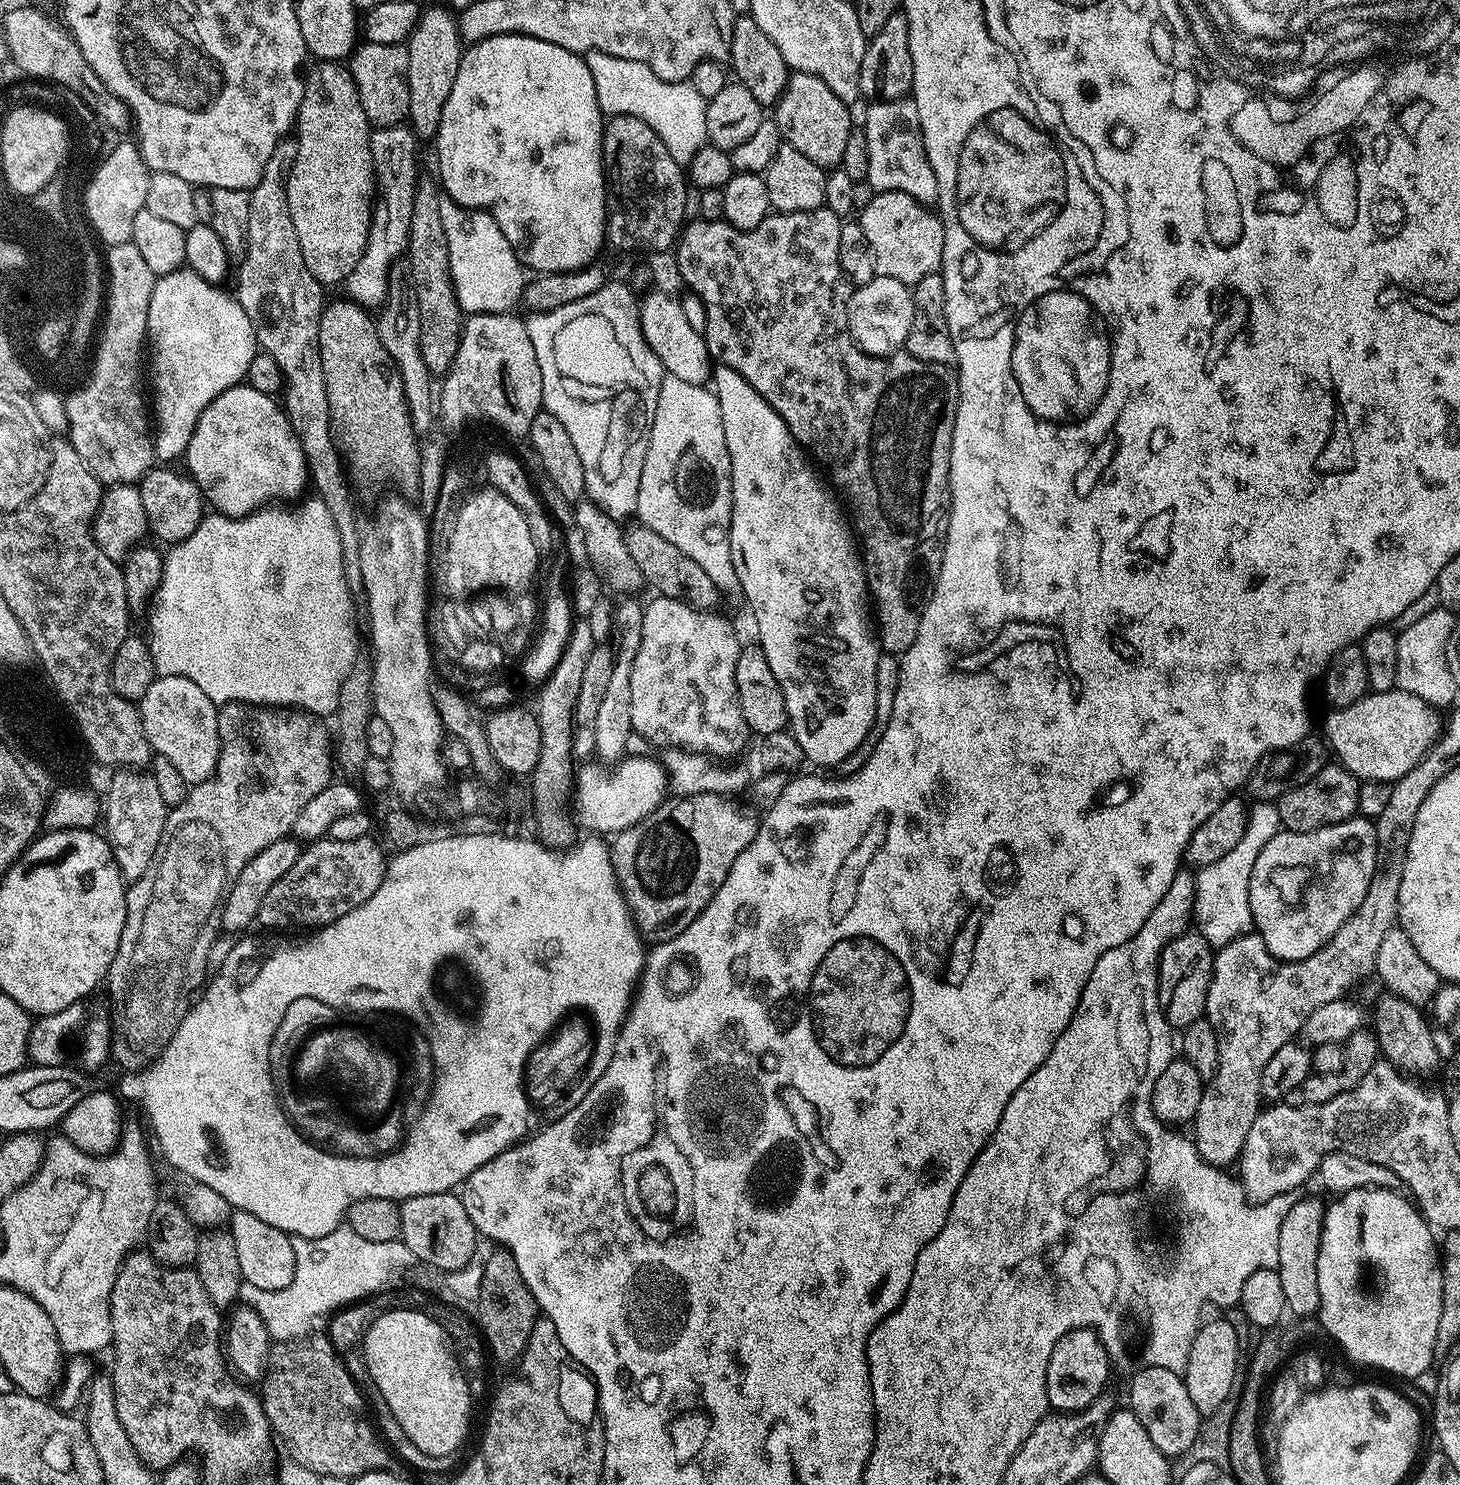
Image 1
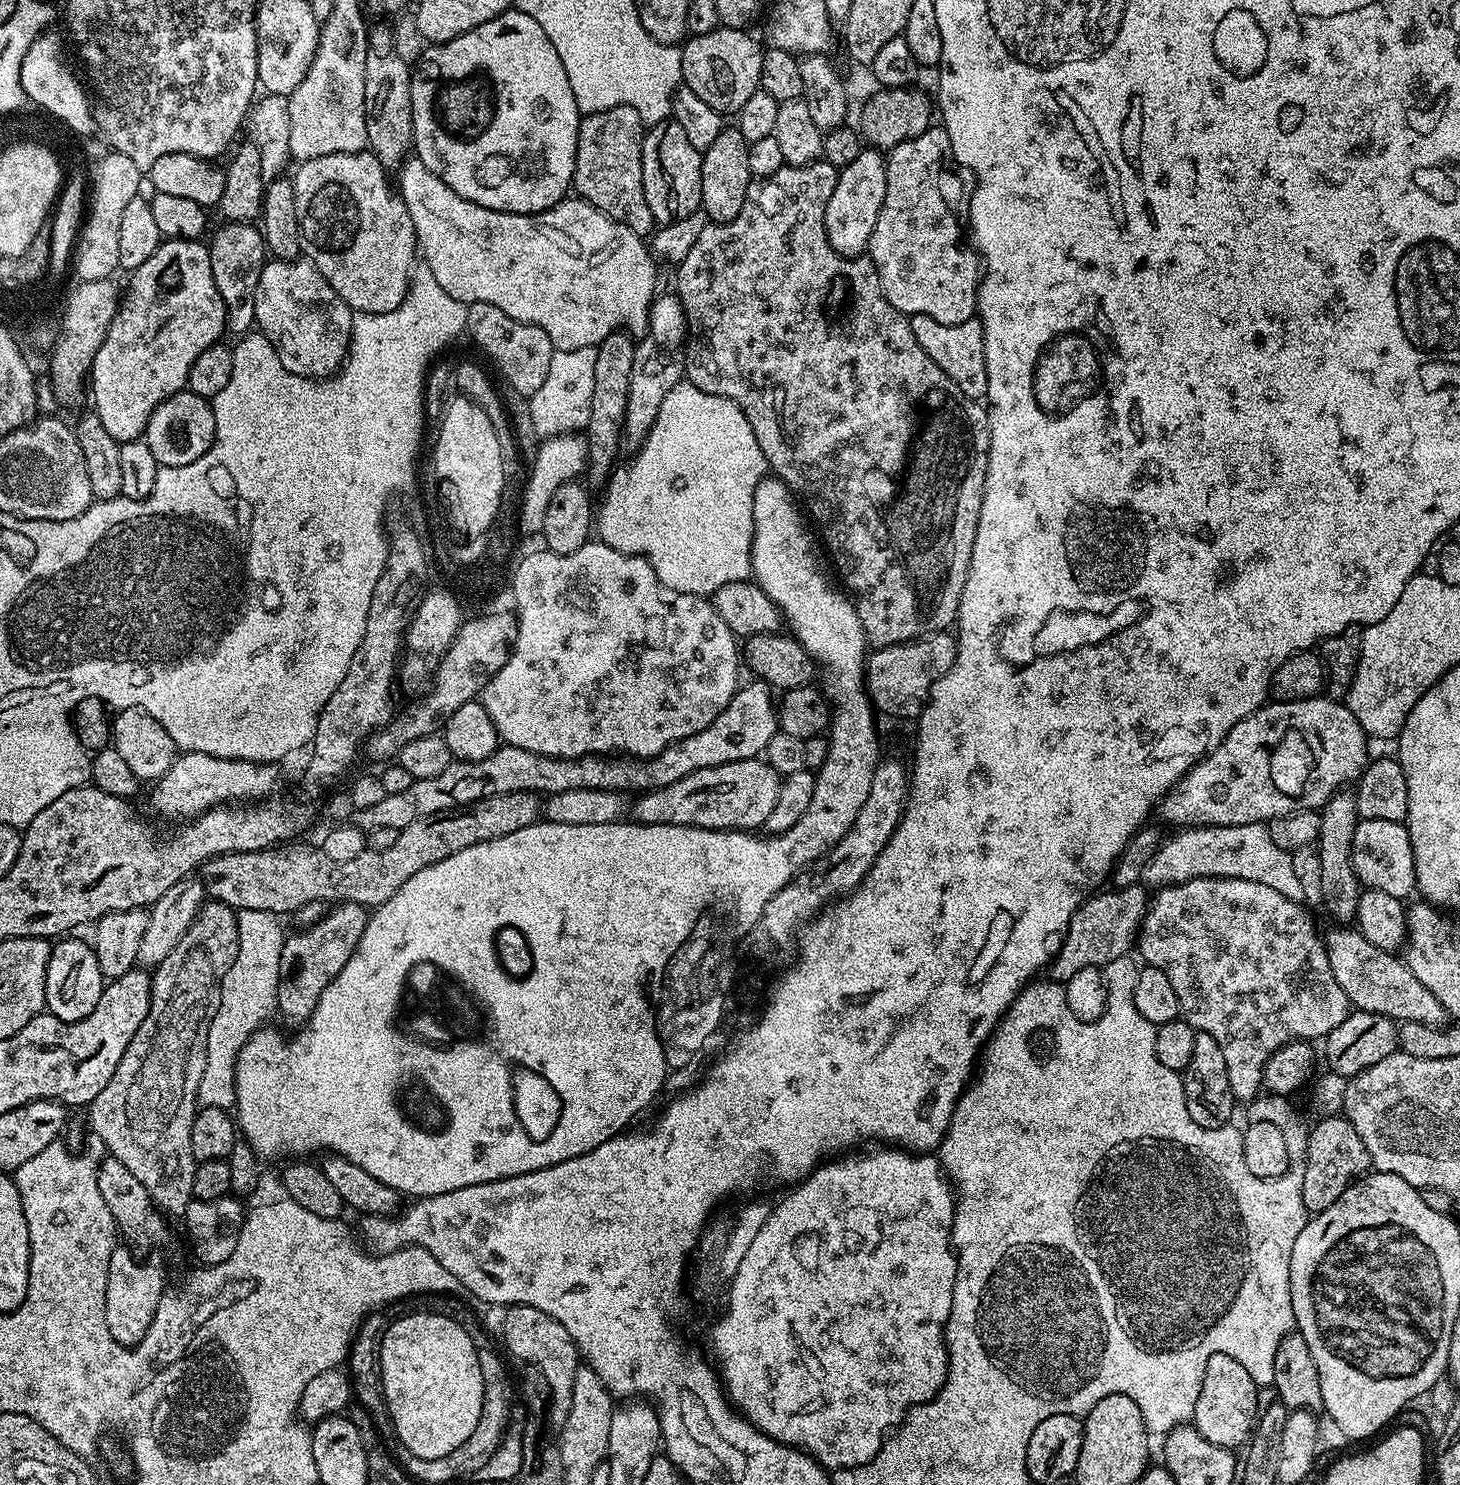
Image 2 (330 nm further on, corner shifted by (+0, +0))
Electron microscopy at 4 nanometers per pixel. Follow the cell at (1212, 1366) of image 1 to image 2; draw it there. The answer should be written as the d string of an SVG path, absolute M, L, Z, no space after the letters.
M1214 1354L1210 1362L1206 1362L1202 1390L1198 1390L1198 1402L1192 1415L1194 1426L1200 1431L1202 1438L1233 1450L1239 1449L1239 1444L1240 1447L1247 1445L1258 1419L1256 1392L1258 1385L1254 1378L1250 1378L1250 1370L1246 1370L1246 1366L1238 1362L1238 1358L1230 1358L1230 1354Z

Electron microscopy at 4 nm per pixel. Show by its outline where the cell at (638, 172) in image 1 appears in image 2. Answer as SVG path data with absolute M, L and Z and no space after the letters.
M625 104L587 113L581 119L578 130L576 169L572 175L574 192L579 199L605 212L610 219L625 224L642 238L647 237L654 228L650 206L646 206L646 190L642 186L642 142L645 131L646 126L638 110Z

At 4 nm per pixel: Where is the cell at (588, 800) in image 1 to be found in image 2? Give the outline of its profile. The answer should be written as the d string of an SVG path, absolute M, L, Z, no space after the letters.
M757 758L742 762L726 762L722 766L706 766L706 770L694 770L694 774L686 774L686 778L678 778L678 782L670 782L670 786L654 788L635 797L630 812L642 824L673 824L674 826L690 826L691 828L709 828L715 832L734 832L737 830L760 830L780 801L780 785L782 778L768 765L767 760Z

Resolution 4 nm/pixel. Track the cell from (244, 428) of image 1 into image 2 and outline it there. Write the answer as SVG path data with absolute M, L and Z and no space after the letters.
M187 390L175 392L153 410L152 417L148 419L148 429L143 435L150 450L154 450L154 458L166 468L186 466L202 458L202 454L210 450L215 437L216 423L211 403L205 397Z

